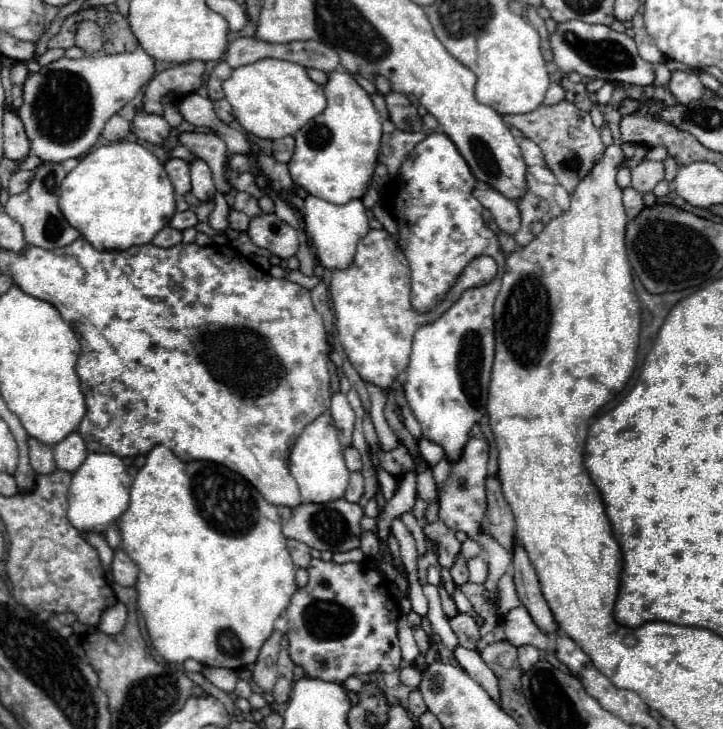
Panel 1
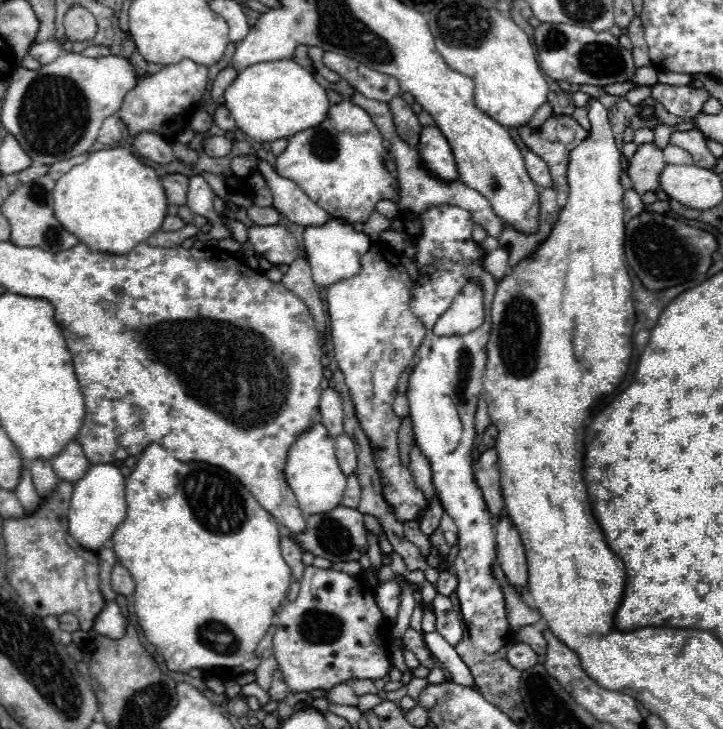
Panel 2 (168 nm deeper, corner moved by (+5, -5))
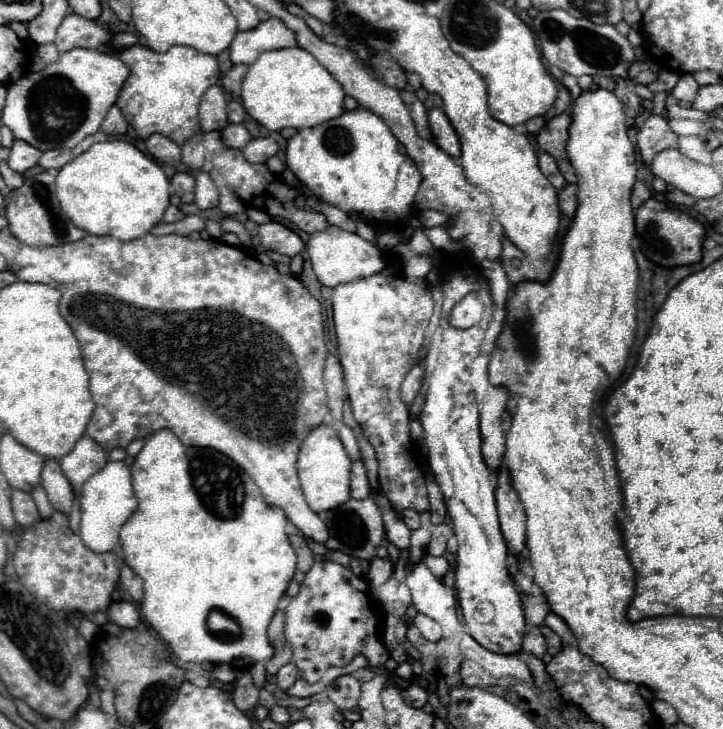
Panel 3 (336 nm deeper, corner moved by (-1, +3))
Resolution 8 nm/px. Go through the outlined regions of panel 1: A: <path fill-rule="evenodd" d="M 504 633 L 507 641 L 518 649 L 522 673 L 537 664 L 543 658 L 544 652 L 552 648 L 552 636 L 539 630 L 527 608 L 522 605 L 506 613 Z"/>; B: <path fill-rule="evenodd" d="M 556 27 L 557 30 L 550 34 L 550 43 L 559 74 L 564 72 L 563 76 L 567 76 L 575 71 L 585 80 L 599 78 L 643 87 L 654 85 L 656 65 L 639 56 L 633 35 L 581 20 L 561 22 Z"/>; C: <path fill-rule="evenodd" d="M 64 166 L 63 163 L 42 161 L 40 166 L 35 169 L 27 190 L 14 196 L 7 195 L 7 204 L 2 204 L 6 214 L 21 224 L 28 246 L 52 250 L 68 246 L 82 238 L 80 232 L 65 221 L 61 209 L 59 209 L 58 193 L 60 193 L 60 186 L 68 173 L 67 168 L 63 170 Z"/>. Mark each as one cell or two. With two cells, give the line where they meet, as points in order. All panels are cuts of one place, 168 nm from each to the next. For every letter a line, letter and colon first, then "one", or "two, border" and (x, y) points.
A: two, border (518, 649), (521, 645), (530, 644), (538, 647), (543, 652)
B: one
C: one

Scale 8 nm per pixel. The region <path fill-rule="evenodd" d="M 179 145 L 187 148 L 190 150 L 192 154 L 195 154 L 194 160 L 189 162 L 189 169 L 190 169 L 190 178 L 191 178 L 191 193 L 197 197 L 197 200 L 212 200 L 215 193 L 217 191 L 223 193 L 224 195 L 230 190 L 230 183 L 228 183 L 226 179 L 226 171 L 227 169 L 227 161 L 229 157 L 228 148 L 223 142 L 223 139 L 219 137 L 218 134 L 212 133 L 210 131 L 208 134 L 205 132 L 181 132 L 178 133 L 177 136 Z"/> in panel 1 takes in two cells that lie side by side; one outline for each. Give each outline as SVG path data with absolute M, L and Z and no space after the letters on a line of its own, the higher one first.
M181 132L177 136L179 145L190 150L195 157L205 160L211 169L216 191L224 195L230 190L226 179L228 148L218 134L205 132Z
M194 158L189 162L191 193L197 197L197 200L212 200L216 191L212 172L207 162L201 158Z

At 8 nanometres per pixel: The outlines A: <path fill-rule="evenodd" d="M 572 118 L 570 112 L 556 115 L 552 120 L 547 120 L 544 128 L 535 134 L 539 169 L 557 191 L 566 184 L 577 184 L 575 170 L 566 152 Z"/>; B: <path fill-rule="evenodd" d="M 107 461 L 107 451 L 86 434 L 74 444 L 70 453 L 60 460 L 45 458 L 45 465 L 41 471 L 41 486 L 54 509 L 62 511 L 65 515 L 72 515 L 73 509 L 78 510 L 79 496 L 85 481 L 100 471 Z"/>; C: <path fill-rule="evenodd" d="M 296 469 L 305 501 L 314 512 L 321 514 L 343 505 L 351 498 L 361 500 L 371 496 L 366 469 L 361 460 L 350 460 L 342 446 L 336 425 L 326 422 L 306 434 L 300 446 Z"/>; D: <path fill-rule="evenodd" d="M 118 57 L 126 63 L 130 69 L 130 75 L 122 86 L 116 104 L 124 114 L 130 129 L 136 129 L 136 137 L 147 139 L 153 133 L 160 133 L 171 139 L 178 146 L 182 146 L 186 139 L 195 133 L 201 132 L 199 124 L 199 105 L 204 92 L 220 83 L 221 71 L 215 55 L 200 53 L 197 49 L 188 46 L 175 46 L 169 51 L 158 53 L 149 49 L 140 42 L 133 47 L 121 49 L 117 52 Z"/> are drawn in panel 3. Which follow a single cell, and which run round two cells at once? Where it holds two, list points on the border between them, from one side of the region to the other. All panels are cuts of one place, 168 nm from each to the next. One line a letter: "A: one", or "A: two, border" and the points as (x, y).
A: two, border (538, 152), (547, 152), (554, 159), (560, 174), (567, 183)
B: two, border (58, 460), (57, 463), (69, 481), (74, 494), (72, 500), (73, 508)
C: two, border (353, 462), (350, 467), (349, 476), (351, 497)
D: one

